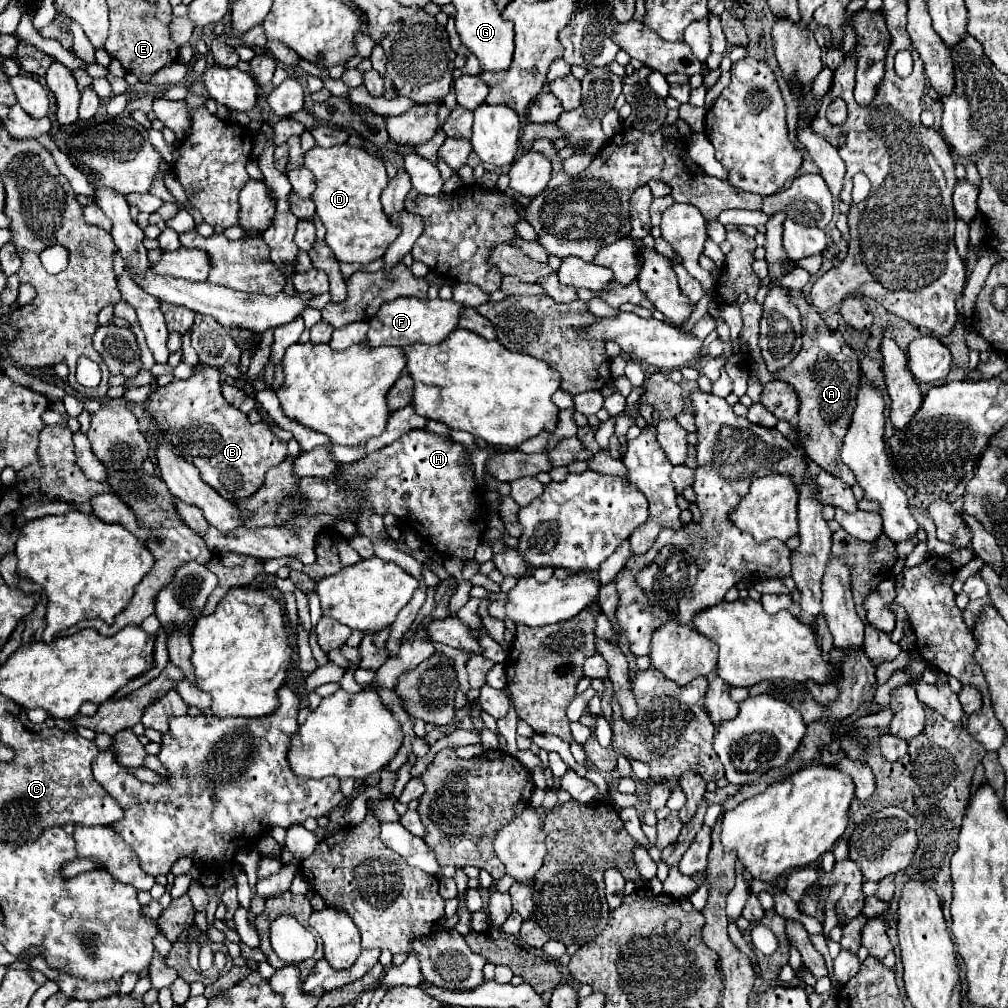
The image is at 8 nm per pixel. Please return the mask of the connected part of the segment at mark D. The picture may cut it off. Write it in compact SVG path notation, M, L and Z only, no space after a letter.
M334 145L334 147L314 147L304 155L304 167L310 169L316 175L316 191L312 193L312 199L316 203L316 211L326 227L326 243L334 251L336 259L340 263L360 263L368 265L370 261L382 259L390 243L398 237L400 229L394 227L388 219L388 215L382 209L380 203L380 193L388 185L388 175L384 169L384 163L380 157L368 153L362 147L352 147L352 145Z

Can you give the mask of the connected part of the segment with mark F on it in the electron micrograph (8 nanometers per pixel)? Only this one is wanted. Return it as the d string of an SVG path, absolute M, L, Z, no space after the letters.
M394 299L390 303L384 303L380 311L370 319L368 329L368 343L372 347L378 345L398 345L406 347L410 343L426 343L426 345L438 345L442 343L456 327L458 319L462 315L464 305L456 301L442 301L442 299Z

